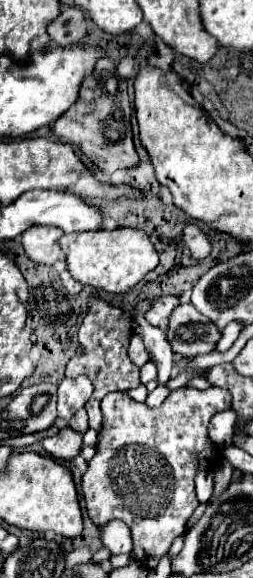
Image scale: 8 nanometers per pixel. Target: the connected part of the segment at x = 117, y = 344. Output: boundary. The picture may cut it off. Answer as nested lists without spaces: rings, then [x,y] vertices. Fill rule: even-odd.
[[[91,295],[89,297],[89,311],[79,327],[79,343],[85,349],[83,357],[73,357],[67,363],[67,371],[65,375],[69,377],[77,377],[77,375],[87,375],[95,387],[93,397],[85,403],[85,409],[89,413],[89,427],[95,429],[97,433],[101,433],[103,429],[103,415],[99,409],[101,399],[111,393],[111,391],[129,391],[141,385],[139,381],[139,367],[129,359],[129,341],[133,335],[133,327],[131,327],[131,319],[133,315],[121,307],[113,307],[107,301]]]

